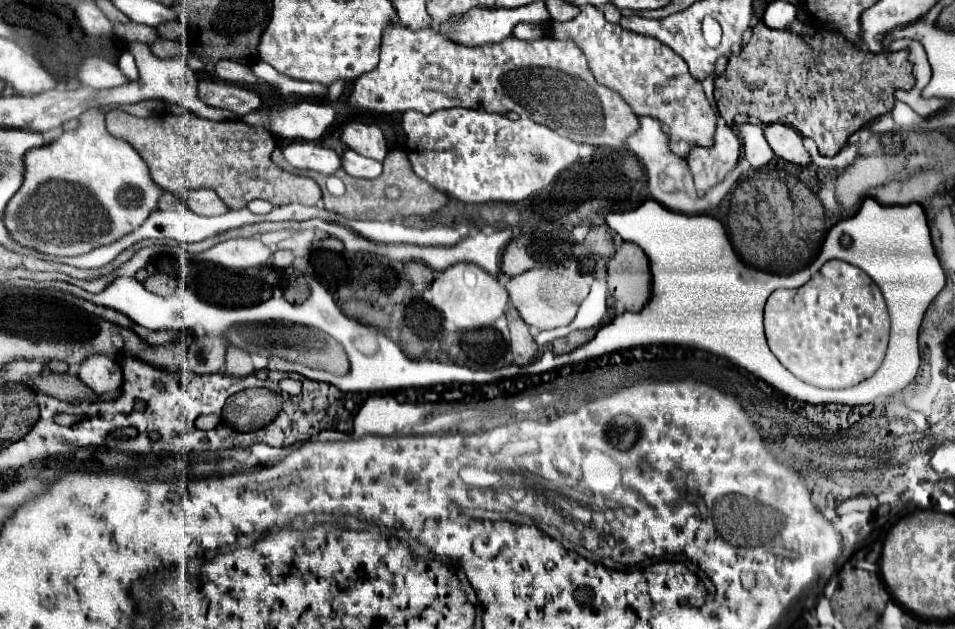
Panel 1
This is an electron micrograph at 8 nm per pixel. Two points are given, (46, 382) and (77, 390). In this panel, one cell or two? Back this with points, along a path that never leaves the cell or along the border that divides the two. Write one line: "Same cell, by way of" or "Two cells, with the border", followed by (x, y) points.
Same cell, by way of (62, 386)

